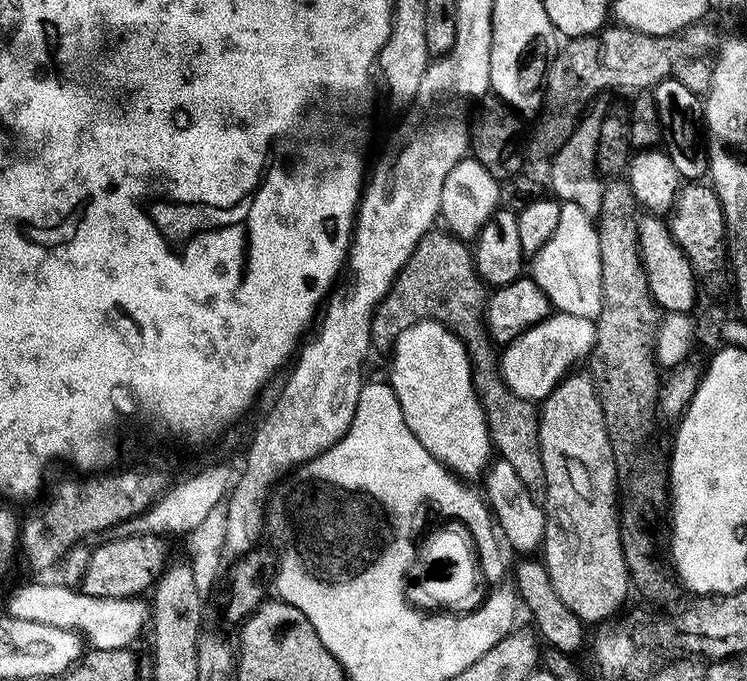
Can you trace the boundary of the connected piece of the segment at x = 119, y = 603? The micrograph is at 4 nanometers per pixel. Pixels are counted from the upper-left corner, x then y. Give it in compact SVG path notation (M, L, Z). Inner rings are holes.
M37 580L18 587L4 606L10 614L22 620L74 631L86 640L88 638L92 648L116 649L133 636L142 620L142 610L136 603L132 598L91 596L74 588L48 585Z

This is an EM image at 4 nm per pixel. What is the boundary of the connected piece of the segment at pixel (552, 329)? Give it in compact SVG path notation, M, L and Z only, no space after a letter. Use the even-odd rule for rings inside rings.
M553 311L517 335L500 352L498 371L504 385L516 395L517 400L542 402L556 389L556 385L569 375L575 360L583 361L595 346L596 320L578 318L574 314Z

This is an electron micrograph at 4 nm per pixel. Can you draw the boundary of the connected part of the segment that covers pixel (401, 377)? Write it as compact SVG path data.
M419 320L399 335L392 348L392 365L388 368L386 380L398 398L406 426L416 435L418 442L422 442L422 446L426 446L426 450L430 450L430 454L457 477L464 480L481 477L490 462L487 458L492 454L492 443L487 416L472 381L468 349L455 332L439 320Z

